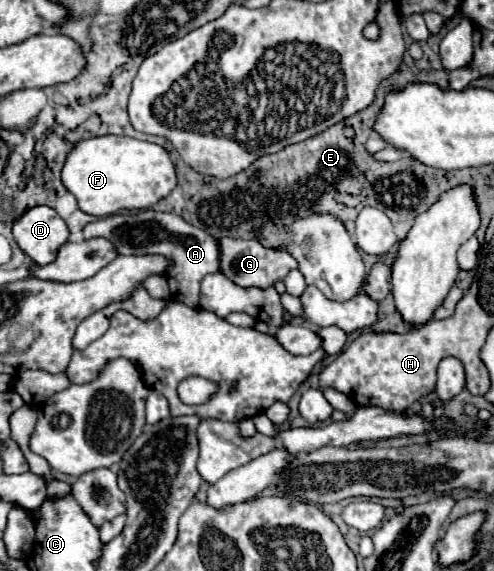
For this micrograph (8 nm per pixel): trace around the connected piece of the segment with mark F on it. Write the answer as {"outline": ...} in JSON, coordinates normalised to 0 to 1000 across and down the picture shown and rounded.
{"outline":[[[196,238],[156,249],[136,270],[123,319],[156,347],[160,368],[204,382],[241,368],[306,364],[354,329],[358,312],[334,259],[261,238]]]}

